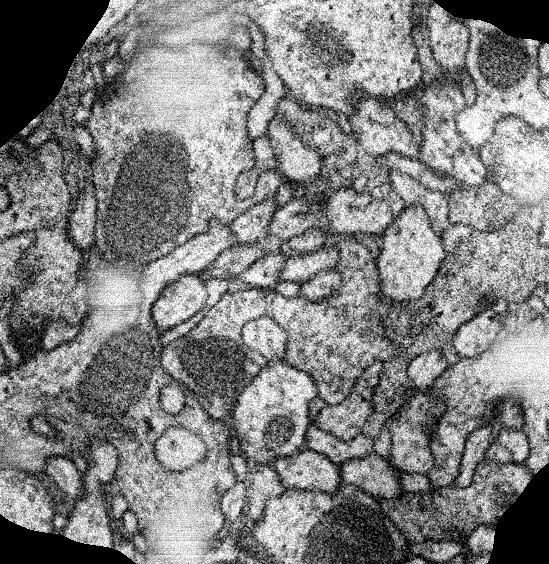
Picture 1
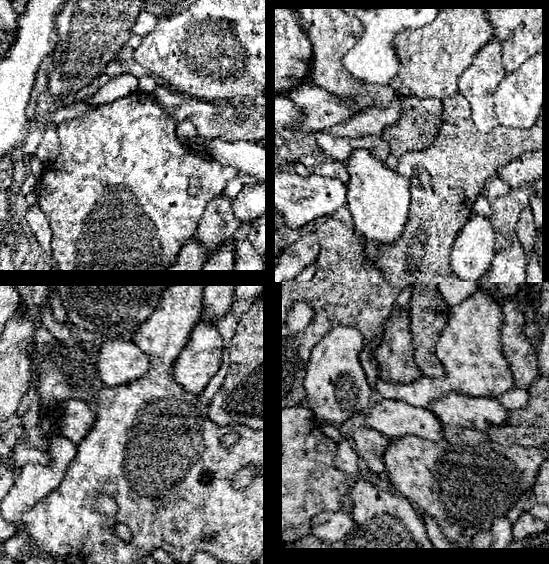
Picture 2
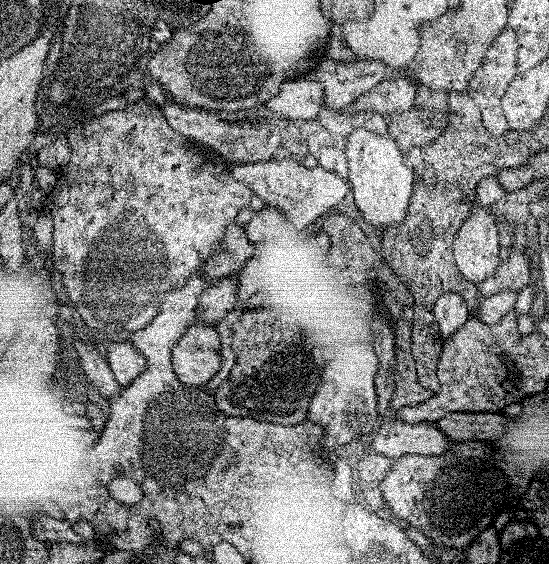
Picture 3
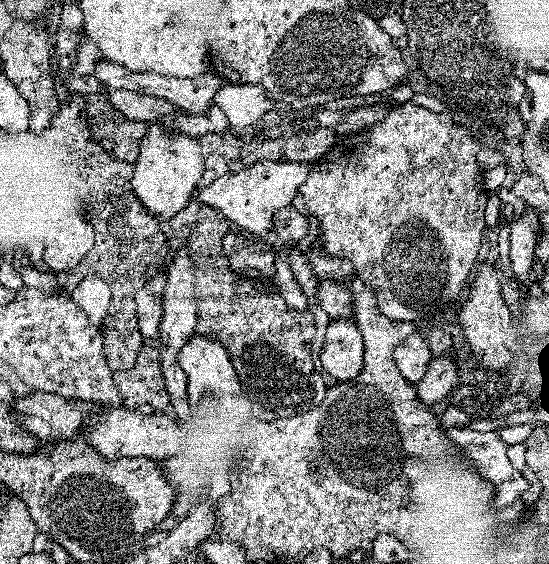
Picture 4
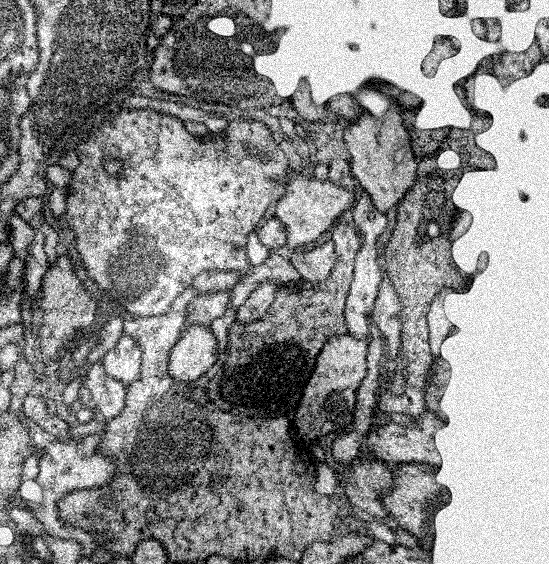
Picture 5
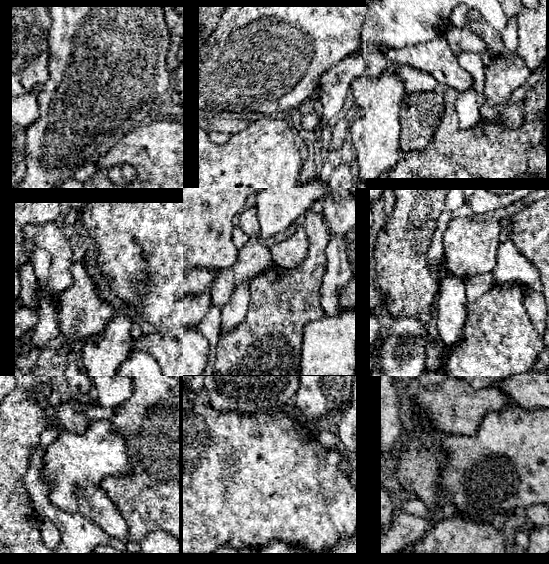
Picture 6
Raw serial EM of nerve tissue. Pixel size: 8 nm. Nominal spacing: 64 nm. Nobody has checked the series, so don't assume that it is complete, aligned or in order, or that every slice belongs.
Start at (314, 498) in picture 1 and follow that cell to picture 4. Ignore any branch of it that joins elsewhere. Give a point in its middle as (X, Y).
(101, 510)

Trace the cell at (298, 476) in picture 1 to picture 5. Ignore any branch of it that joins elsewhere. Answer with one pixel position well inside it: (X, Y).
(429, 442)

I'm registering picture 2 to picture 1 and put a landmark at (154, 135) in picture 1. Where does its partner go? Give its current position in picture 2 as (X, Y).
(99, 189)

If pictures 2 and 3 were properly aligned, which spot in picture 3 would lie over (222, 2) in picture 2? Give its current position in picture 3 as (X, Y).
(232, 16)

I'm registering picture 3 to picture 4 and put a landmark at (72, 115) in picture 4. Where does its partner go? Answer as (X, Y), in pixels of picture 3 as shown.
(460, 108)

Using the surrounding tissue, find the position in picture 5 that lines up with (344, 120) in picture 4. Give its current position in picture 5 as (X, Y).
(211, 126)

